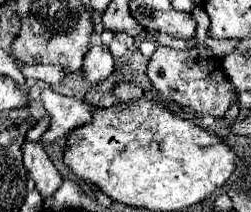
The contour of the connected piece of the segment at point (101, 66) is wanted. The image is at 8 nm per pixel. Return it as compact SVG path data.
M106 45L92 47L84 57L84 67L82 67L84 79L88 83L98 85L114 71L114 65L116 65L116 59L112 57L112 53Z

